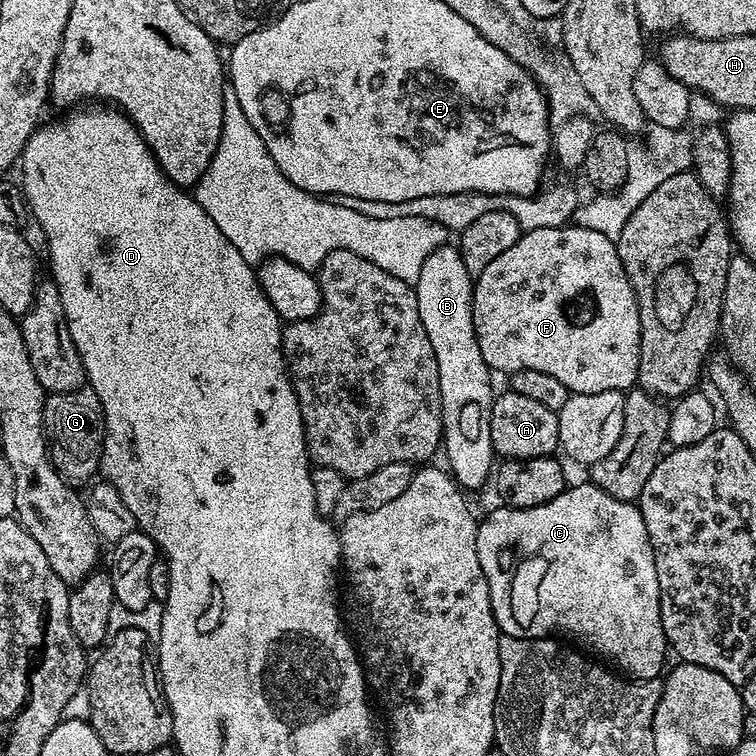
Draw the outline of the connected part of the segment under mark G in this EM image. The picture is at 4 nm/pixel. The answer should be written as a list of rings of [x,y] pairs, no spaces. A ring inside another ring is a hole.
[[[85,386],[69,392],[51,393],[44,402],[44,434],[50,441],[52,465],[60,471],[65,482],[73,486],[87,485],[93,479],[91,476],[100,472],[100,459],[104,453],[104,411],[92,388]]]

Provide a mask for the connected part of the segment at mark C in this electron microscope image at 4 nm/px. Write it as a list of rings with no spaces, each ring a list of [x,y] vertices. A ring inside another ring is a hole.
[[[591,482],[576,484],[573,488],[571,485],[565,487],[564,492],[558,494],[558,498],[550,498],[550,502],[542,506],[529,508],[496,506],[496,509],[485,520],[479,521],[476,530],[476,545],[478,546],[478,562],[482,566],[482,574],[490,590],[492,613],[503,635],[527,640],[543,640],[555,637],[557,635],[555,632],[565,632],[568,636],[576,636],[578,643],[585,644],[585,646],[580,646],[587,649],[593,657],[599,658],[605,665],[611,666],[617,673],[623,674],[633,682],[657,679],[665,671],[664,659],[670,656],[670,649],[666,634],[662,630],[658,570],[654,566],[654,550],[650,546],[650,534],[646,534],[646,522],[635,503],[614,498],[606,494],[606,490],[602,490]]]

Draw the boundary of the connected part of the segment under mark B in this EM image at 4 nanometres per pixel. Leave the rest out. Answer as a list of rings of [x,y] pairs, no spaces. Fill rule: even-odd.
[[[445,246],[434,250],[430,258],[422,266],[422,274],[418,274],[415,282],[418,298],[418,318],[422,318],[422,327],[426,330],[426,338],[430,338],[430,346],[434,346],[434,358],[438,358],[438,386],[440,387],[440,417],[444,423],[442,437],[442,456],[448,459],[447,471],[461,489],[480,488],[489,483],[494,472],[494,453],[490,442],[490,414],[492,413],[493,373],[488,367],[486,358],[482,358],[482,350],[478,346],[478,338],[472,321],[472,285],[474,277],[466,270],[466,262],[462,262],[459,247]]]

